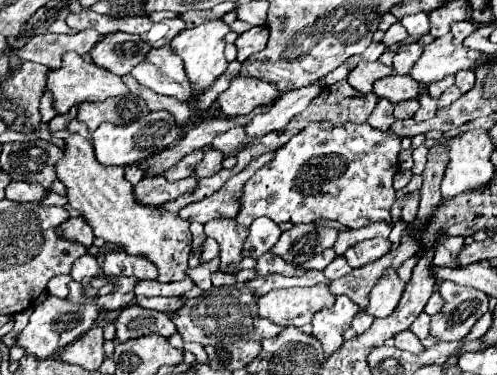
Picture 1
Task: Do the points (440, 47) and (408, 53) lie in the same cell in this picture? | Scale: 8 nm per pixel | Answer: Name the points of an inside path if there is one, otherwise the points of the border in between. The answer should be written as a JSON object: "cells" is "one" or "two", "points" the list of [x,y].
{"cells":"two","points":[[409,75],[409,72],[412,71],[415,62],[417,62],[417,60],[421,57],[421,54],[423,54],[424,48]]}

